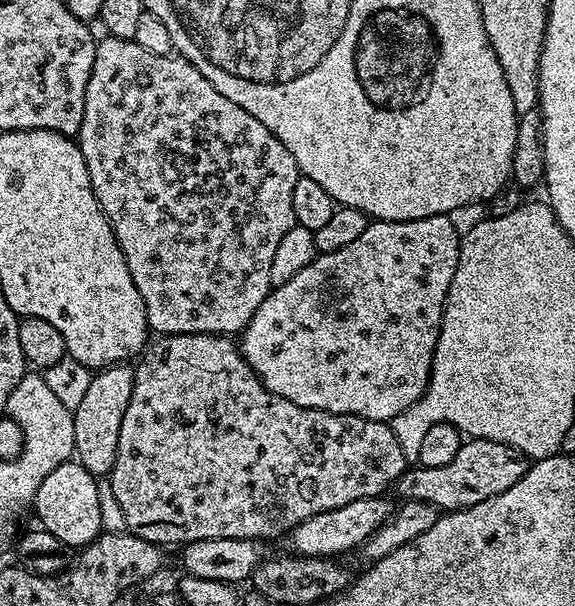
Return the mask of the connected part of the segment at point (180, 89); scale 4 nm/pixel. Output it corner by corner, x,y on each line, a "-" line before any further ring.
111,37
97,42
94,69
90,71
90,85
86,85
86,109
82,109
82,125
78,142
80,152
90,173
90,185
100,202
104,216
110,221
114,237
126,257
130,277
142,293
146,305
148,326
157,336
162,335
226,335
235,336
247,327
250,317
262,305
262,301
272,290
270,264
282,237
296,226
294,217
294,185
301,177
290,149
258,121
250,117
242,105
234,105
230,97
222,97
190,61
180,58
179,54
159,55
148,47
143,47
136,39
113,39

